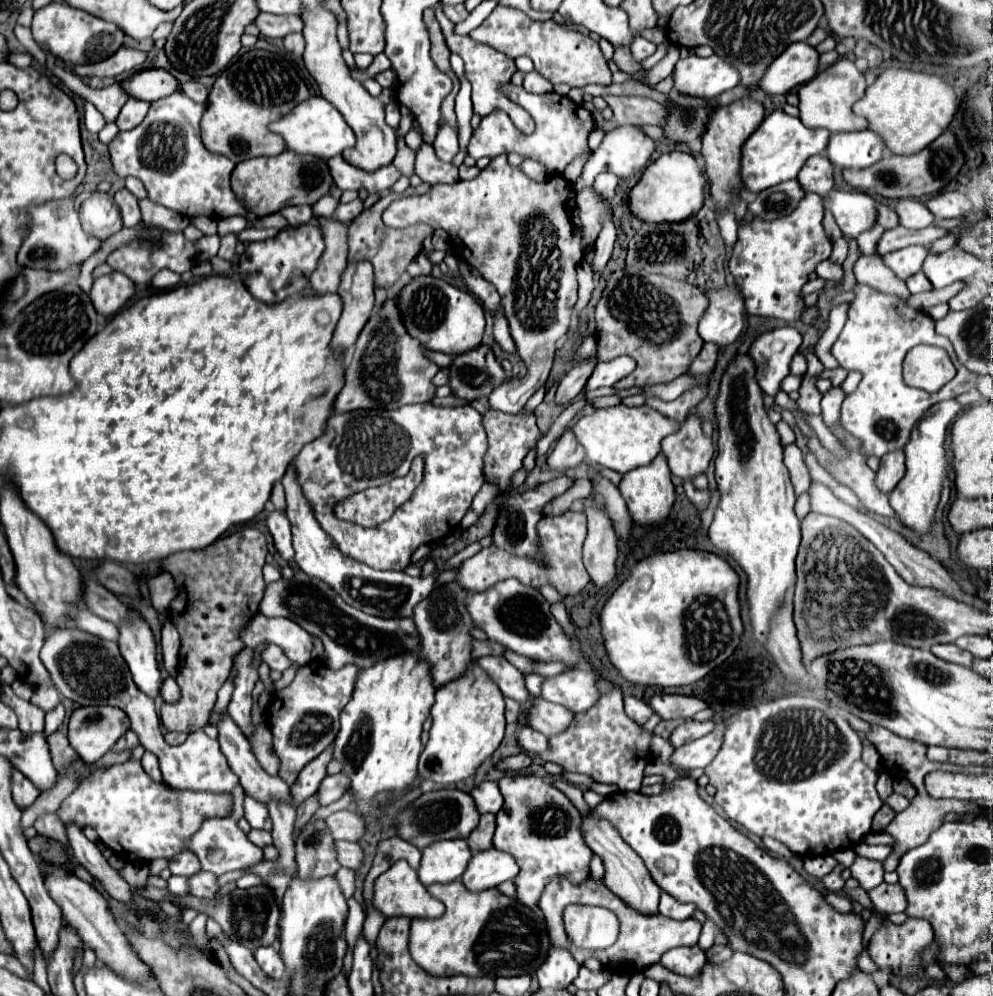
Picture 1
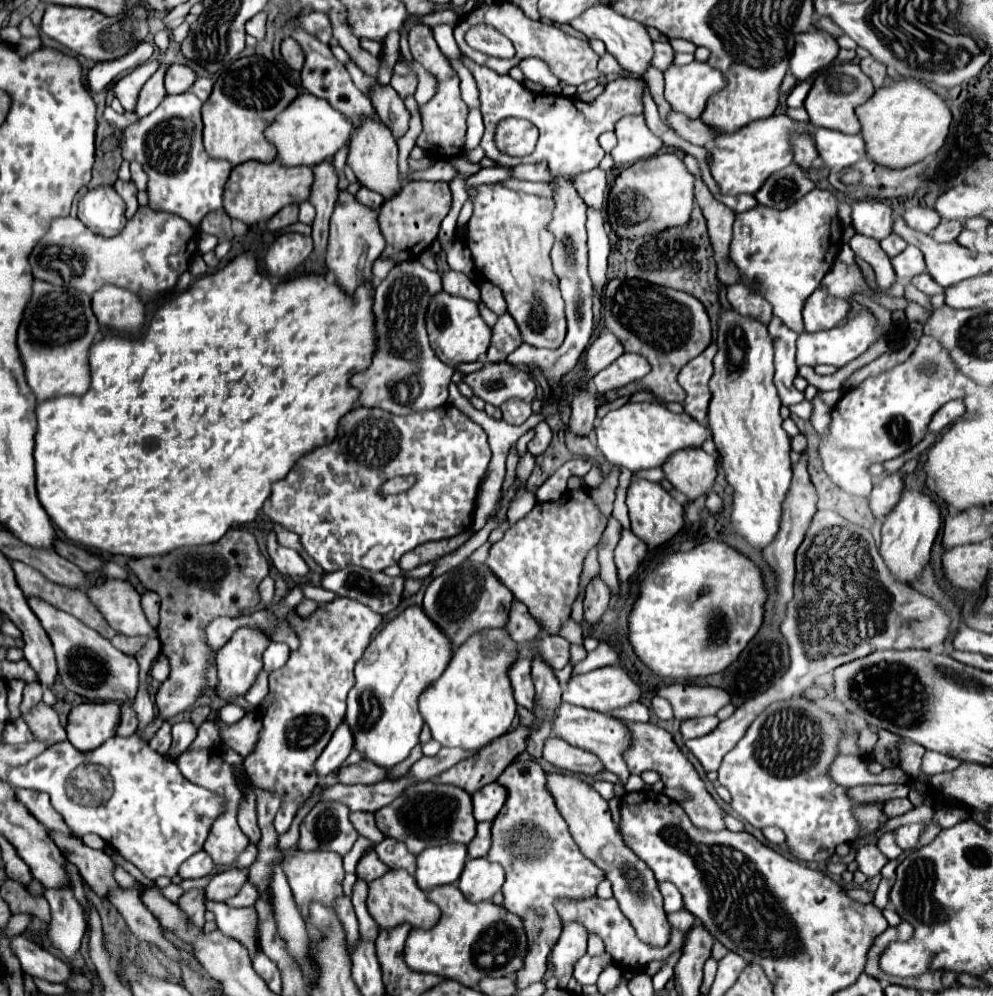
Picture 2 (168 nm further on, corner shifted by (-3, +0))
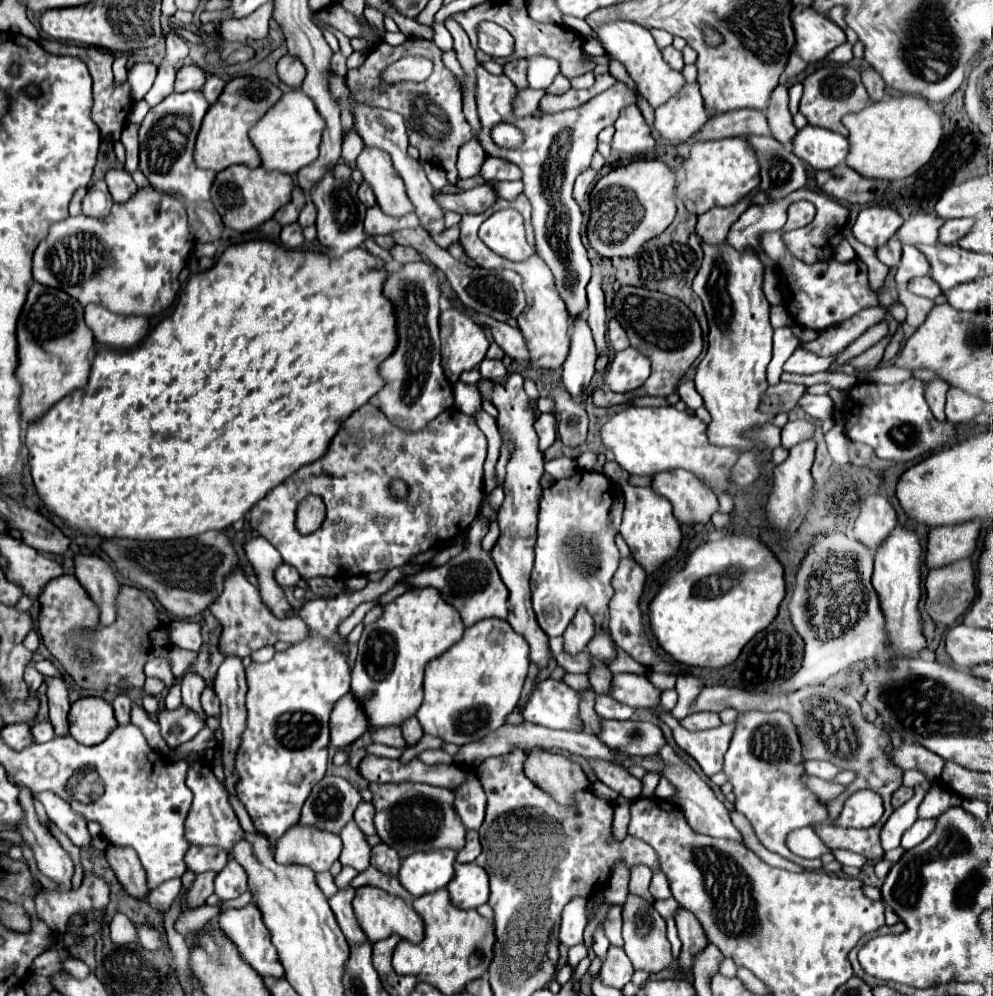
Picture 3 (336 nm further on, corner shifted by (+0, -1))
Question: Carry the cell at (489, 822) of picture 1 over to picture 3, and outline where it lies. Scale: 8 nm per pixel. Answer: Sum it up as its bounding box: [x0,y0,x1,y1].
[457,830,481,862]

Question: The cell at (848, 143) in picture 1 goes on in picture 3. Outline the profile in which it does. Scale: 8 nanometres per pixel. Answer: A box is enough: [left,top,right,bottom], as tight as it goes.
[793,124,849,170]

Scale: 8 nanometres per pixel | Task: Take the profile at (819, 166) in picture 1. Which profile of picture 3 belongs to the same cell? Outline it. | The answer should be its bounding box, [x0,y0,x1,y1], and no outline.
[767,84,797,148]

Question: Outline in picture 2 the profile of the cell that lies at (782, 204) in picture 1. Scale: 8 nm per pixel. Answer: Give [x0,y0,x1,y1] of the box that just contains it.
[756,163,814,209]

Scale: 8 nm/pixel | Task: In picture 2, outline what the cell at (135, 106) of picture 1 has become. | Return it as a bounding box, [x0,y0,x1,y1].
[134,65,168,117]

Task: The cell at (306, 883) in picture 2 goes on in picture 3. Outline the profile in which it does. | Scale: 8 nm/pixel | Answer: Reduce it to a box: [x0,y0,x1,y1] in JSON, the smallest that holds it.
[275,824,341,874]

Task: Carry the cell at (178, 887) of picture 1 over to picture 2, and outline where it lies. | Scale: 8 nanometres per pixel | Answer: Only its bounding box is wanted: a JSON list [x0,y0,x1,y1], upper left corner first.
[206,901,258,957]

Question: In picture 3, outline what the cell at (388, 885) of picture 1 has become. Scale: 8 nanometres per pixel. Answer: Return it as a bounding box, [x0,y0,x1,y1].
[353,886,425,944]

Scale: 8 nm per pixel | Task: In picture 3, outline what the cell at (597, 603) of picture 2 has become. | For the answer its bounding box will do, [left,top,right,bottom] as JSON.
[563,606,597,654]

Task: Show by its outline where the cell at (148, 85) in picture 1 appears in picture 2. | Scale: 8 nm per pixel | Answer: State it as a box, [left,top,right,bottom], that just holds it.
[166,65,196,95]

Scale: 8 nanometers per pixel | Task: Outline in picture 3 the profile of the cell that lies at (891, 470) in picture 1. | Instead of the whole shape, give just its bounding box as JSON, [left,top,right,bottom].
[855,494,897,552]

